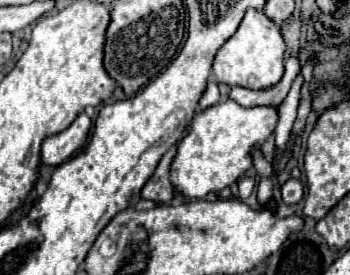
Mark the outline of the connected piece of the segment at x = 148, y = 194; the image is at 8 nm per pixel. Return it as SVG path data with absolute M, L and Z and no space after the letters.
M172 146L164 154L164 158L156 166L154 174L150 176L150 180L144 184L144 188L142 188L142 198L144 200L154 200L158 204L166 204L166 202L172 200L174 190L172 190L172 184L168 182L168 176L170 176L170 164L172 164L174 156L176 156L176 146Z

